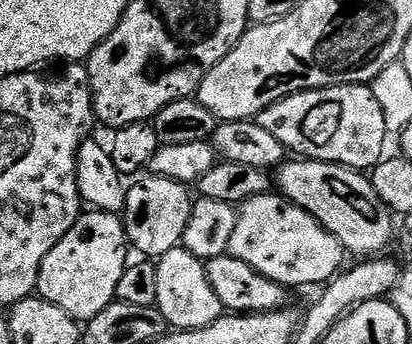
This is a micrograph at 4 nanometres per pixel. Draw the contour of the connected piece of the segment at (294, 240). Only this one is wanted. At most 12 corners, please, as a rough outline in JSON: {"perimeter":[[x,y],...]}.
{"perimeter":[[289,203],[237,206],[229,256],[287,287],[325,286],[344,250]]}

